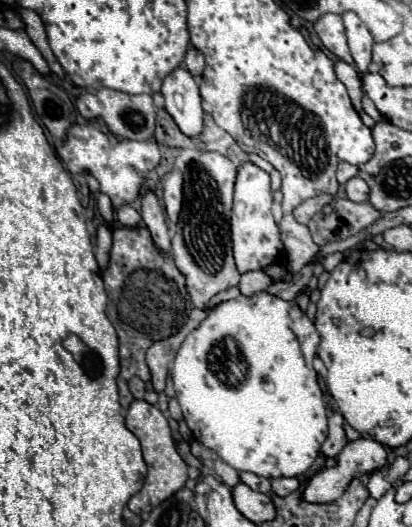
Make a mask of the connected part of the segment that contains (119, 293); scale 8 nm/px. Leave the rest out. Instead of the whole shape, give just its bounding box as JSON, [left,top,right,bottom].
[102,226,192,382]

